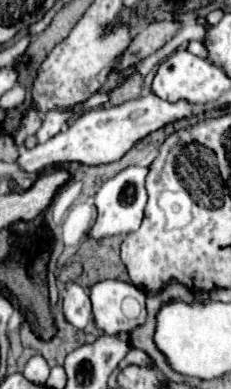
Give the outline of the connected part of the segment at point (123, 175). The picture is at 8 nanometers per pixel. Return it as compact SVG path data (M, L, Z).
M128 167L108 179L98 195L96 195L96 207L98 207L98 219L94 227L90 229L92 239L104 239L112 235L126 235L132 233L140 227L142 215L144 215L144 205L146 205L146 189L144 189L144 179L148 175L148 167Z

